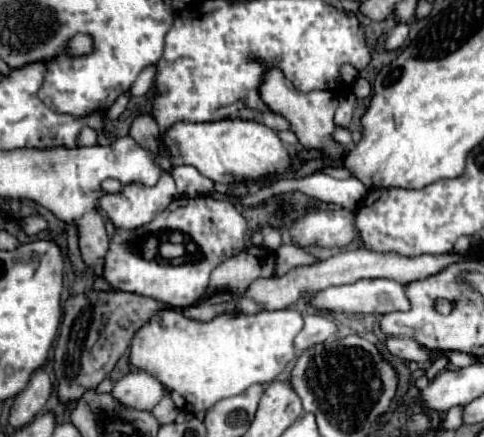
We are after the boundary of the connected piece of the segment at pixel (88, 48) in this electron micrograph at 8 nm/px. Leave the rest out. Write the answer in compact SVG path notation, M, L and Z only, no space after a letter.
M83 33L73 35L73 37L69 39L69 43L65 45L65 51L67 51L67 55L71 55L71 57L89 55L93 49L95 49L95 47L93 47L91 35L83 35Z

